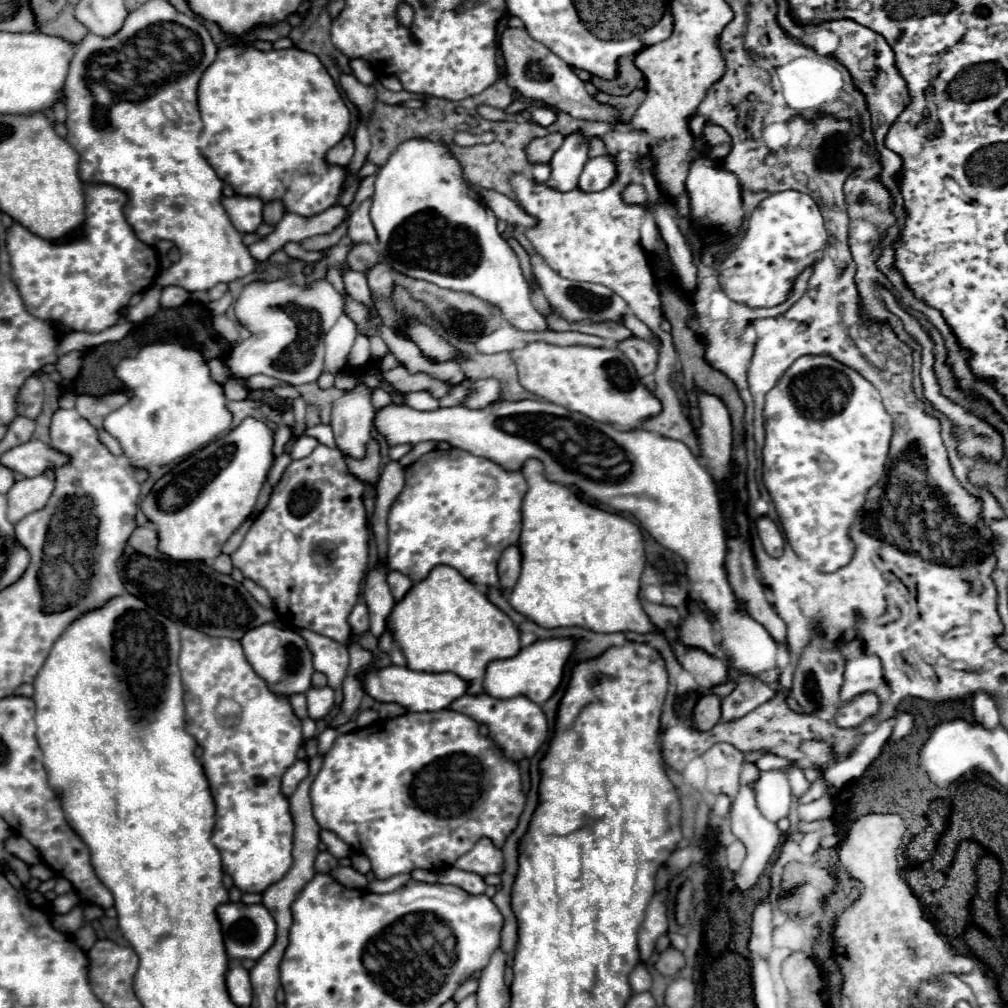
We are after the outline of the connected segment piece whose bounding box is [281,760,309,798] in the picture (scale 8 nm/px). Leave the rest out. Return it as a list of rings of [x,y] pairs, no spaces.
[[[297,760],[285,774],[283,774],[283,780],[281,780],[281,792],[285,798],[289,798],[295,788],[299,786],[299,782],[309,774],[309,766],[305,760]]]

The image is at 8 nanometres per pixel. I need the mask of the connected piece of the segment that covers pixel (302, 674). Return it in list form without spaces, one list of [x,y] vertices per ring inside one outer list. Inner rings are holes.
[[[263,624],[259,628],[251,628],[251,632],[245,632],[241,638],[243,652],[247,656],[247,662],[253,666],[255,674],[265,680],[267,688],[275,692],[275,696],[287,696],[303,694],[311,688],[311,676],[313,676],[313,662],[311,652],[305,646],[305,640],[295,634],[293,630],[281,630],[273,624]],[[277,638],[277,640],[273,640]]]

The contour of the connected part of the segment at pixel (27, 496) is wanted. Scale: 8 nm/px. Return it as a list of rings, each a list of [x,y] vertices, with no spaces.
[[[47,470],[45,474],[37,478],[23,478],[13,484],[13,488],[7,492],[9,498],[9,512],[7,518],[17,524],[27,514],[37,512],[39,508],[45,508],[51,492],[55,488],[55,474],[53,470]]]

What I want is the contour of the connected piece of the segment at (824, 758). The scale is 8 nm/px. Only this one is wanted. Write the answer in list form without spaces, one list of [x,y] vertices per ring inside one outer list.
[[[805,742],[803,752],[807,758],[819,766],[827,766],[831,762],[831,748],[825,742]]]

